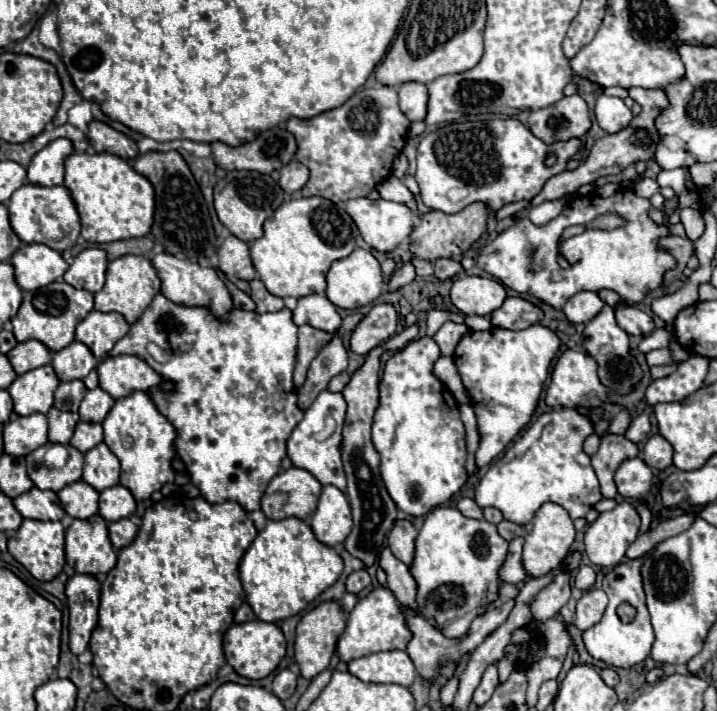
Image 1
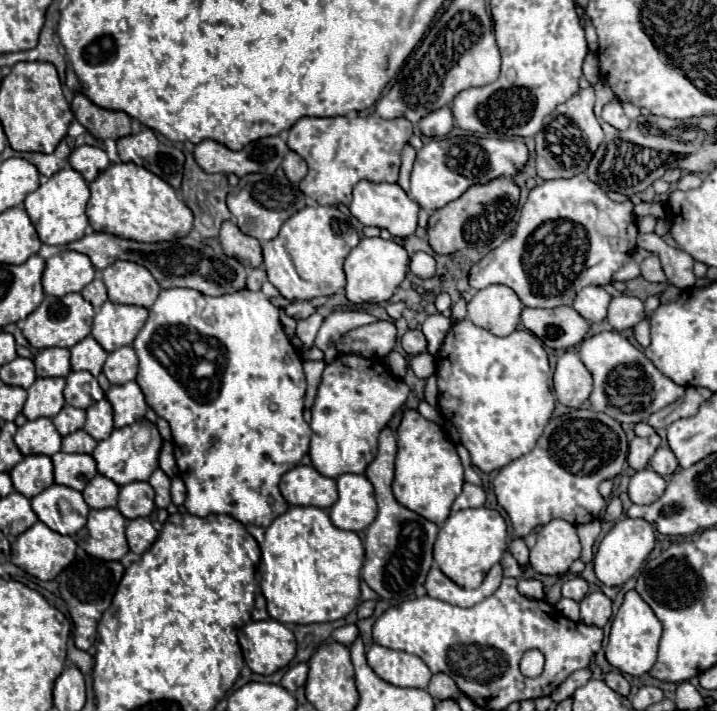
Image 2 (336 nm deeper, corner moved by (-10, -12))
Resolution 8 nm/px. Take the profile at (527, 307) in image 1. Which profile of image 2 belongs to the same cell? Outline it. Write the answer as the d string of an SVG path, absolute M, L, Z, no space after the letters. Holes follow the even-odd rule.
M524 308L522 324L536 334L548 348L568 350L580 344L590 330L590 322L584 320L574 308Z

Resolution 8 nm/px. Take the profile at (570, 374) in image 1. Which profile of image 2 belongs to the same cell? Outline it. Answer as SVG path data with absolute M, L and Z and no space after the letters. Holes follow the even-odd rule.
M564 352L554 370L554 396L560 404L580 408L592 392L592 374L582 364L578 352Z

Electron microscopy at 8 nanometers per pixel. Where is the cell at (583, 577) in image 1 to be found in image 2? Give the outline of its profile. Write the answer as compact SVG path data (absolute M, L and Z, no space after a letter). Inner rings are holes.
M574 576L574 578L570 578L570 580L564 582L561 594L564 598L572 598L572 600L580 602L588 594L588 582L582 576Z

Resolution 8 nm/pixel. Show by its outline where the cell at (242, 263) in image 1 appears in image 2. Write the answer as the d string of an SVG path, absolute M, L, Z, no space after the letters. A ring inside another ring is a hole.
M230 220L222 222L218 238L220 238L220 244L222 244L226 256L236 258L250 268L262 266L260 242L256 238L244 234L244 232L240 232L240 228L234 222L230 222Z

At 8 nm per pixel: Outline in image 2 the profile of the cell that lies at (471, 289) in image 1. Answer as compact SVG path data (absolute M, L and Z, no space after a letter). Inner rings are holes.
M494 284L474 294L468 302L468 318L494 336L508 336L516 330L522 308L524 304L512 288Z

